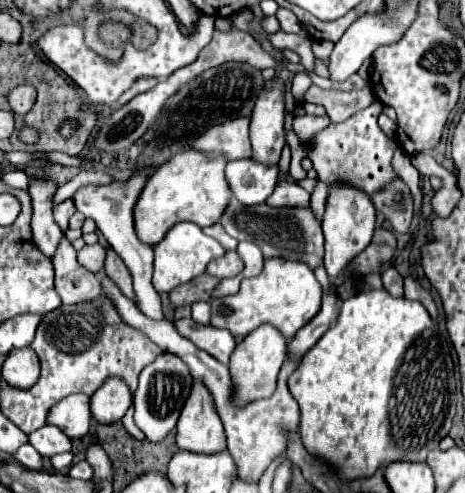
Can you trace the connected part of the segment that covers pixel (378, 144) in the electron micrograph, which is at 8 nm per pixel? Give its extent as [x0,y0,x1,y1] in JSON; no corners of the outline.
[309,101,399,197]

